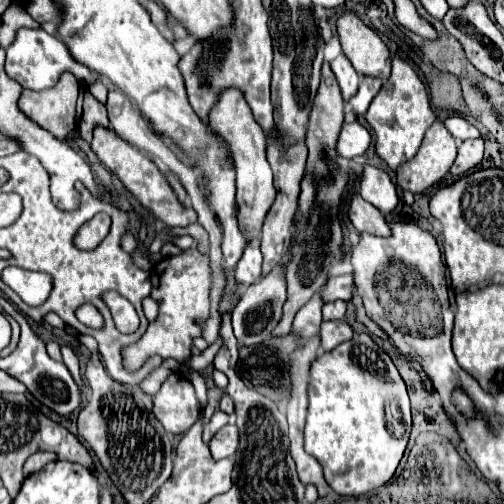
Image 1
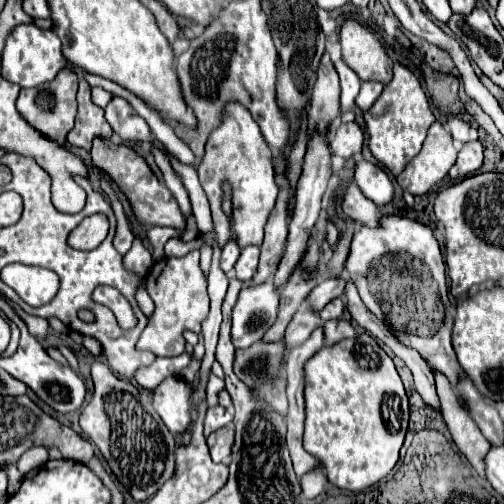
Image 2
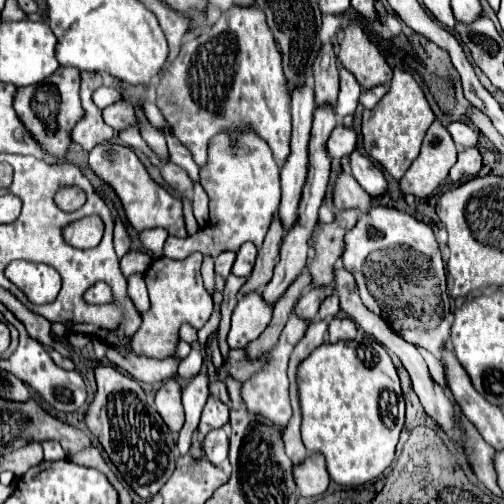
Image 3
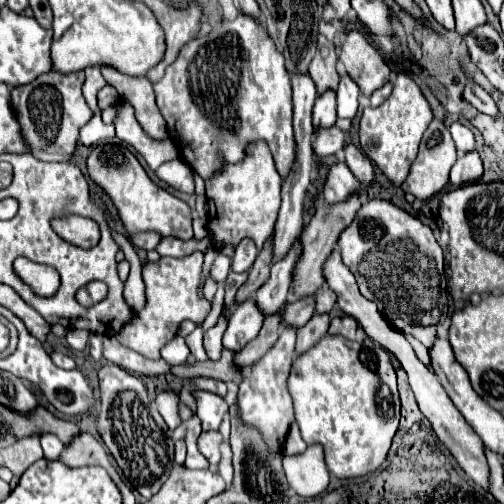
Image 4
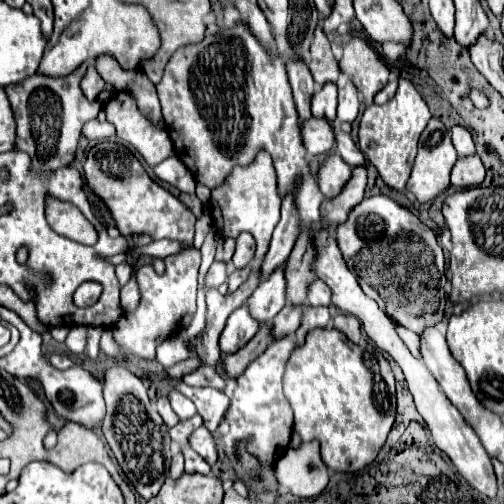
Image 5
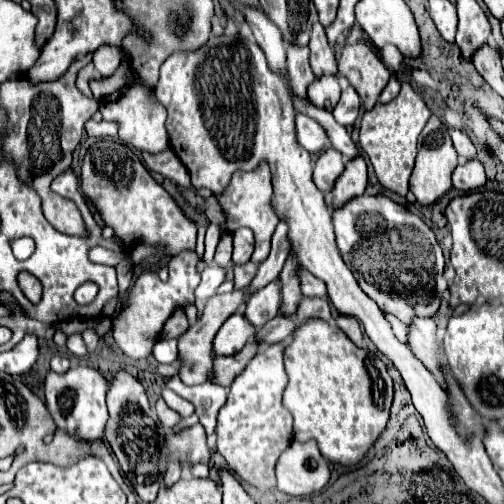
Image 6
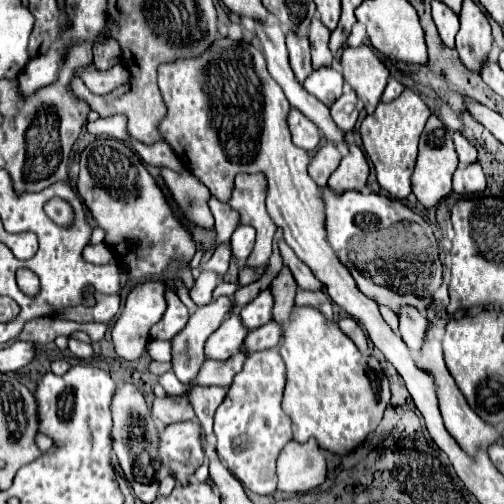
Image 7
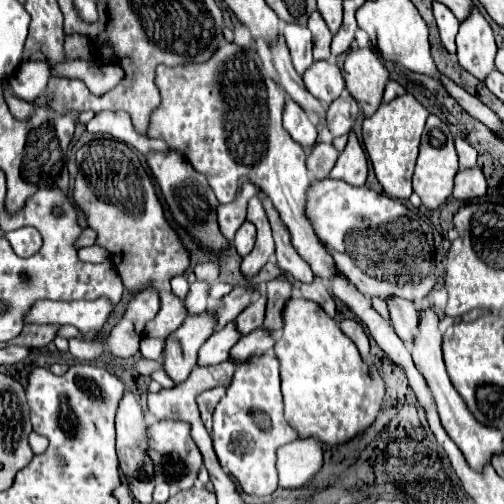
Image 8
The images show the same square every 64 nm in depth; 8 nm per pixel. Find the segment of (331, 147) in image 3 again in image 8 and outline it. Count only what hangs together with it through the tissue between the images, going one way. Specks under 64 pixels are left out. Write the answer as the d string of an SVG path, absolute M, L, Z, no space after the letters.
M286 100L284 128L290 132L292 140L296 140L300 146L310 148L312 144L316 144L316 138L318 138L316 126L306 118L306 112L292 100Z

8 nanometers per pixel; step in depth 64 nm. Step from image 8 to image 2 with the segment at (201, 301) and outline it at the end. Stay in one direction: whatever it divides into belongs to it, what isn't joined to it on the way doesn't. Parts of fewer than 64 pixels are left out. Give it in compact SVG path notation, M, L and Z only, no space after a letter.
M232 232L230 240L228 240L226 246L222 248L220 268L222 268L226 274L230 274L230 272L234 270L234 264L236 264L236 260L238 260L238 256L240 256L240 246L236 244L236 236L234 236L234 232Z

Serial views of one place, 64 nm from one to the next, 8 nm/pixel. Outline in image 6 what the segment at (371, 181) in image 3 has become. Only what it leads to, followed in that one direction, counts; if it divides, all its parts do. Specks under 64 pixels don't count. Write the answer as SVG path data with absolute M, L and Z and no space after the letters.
M292 96L292 98L294 98L294 108L296 108L298 112L312 116L314 120L318 120L318 122L326 128L332 146L334 146L346 160L352 160L352 156L360 156L360 150L358 150L356 144L352 142L352 138L350 138L350 134L346 132L346 128L340 126L330 112L312 106L308 100L300 100L300 98L296 98L296 96Z

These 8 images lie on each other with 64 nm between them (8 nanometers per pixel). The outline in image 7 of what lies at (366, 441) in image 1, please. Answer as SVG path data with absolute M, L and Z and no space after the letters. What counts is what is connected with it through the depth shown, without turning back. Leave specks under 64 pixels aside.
M294 308L294 318L284 326L284 342L280 346L280 354L286 364L286 388L282 408L292 418L294 438L298 442L316 438L322 450L328 450L338 456L352 454L358 446L364 444L366 436L378 428L382 422L384 410L391 399L390 380L386 376L378 376L378 392L372 386L372 368L368 358L356 348L356 344L338 328L336 322L326 320L316 308Z

